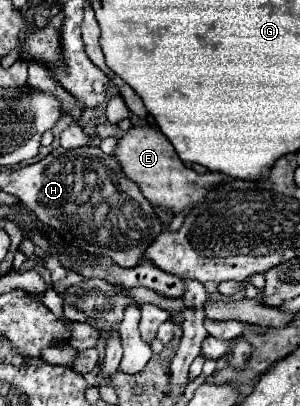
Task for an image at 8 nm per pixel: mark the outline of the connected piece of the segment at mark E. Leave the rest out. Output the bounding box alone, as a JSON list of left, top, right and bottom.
[113,128,221,214]

